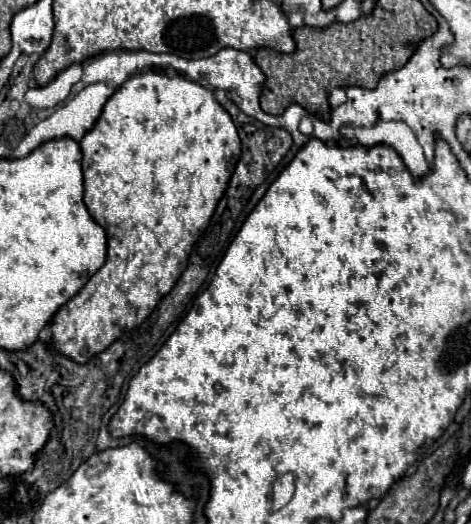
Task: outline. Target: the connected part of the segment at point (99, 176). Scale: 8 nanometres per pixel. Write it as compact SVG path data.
M153 68L129 76L113 92L95 126L83 136L81 150L89 214L105 228L115 226L115 234L107 234L107 262L51 322L51 346L57 346L75 362L87 362L111 346L125 330L139 326L159 300L169 294L187 268L189 250L207 228L229 184L241 154L241 142L229 112L215 100L211 90L185 76L167 76L161 68Z

